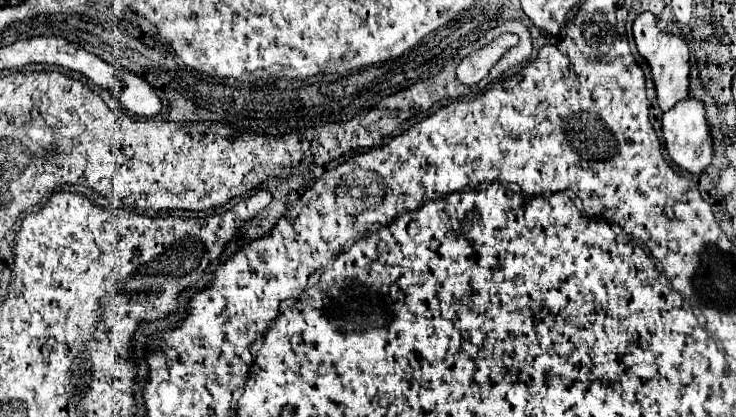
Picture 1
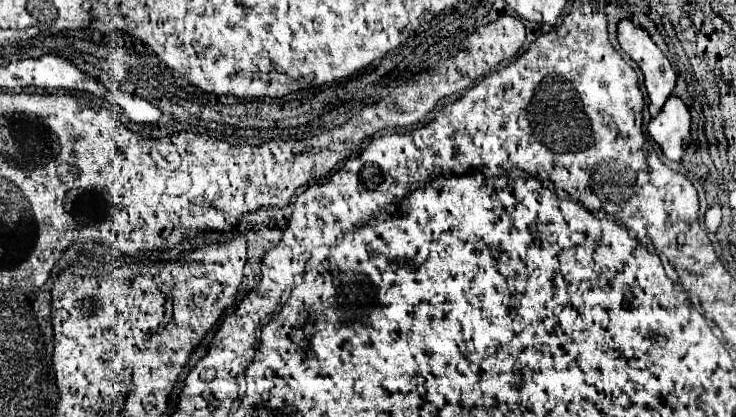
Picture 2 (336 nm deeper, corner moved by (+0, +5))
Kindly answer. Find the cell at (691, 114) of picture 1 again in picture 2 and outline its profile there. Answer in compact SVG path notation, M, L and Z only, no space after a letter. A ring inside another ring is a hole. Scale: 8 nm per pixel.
M669 96L661 112L655 118L651 118L647 132L661 146L663 154L669 160L677 162L689 146L689 128L691 114L685 102L677 96Z

